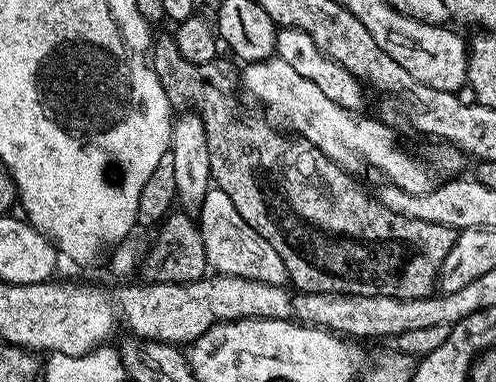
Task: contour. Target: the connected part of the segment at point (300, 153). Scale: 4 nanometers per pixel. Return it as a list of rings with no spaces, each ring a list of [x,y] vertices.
[[[172,35],[153,40],[150,45],[150,64],[162,83],[162,91],[166,91],[166,99],[170,99],[173,107],[195,111],[206,127],[215,188],[226,191],[230,203],[238,207],[238,215],[242,215],[242,219],[246,219],[246,223],[250,223],[250,227],[278,251],[282,263],[286,263],[289,282],[301,293],[347,293],[350,297],[386,295],[394,299],[433,296],[440,267],[450,247],[454,247],[457,230],[390,211],[379,196],[372,194],[371,197],[344,170],[343,164],[331,161],[309,141],[283,132],[275,133],[264,121],[236,117],[238,69],[231,60],[228,61],[217,59],[207,61],[205,65],[190,63],[190,59],[178,51],[178,43]]]

